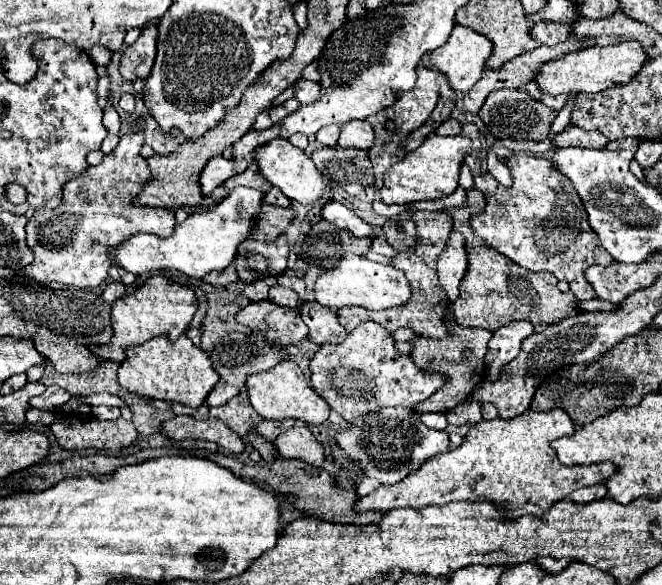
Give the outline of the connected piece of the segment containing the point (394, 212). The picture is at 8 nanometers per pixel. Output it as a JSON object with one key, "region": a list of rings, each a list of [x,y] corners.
{"region":[[[381,200],[373,202],[373,210],[375,210],[377,214],[385,216],[385,218],[395,218],[395,216],[401,216],[401,214],[405,214],[405,212],[407,212],[407,208],[405,208],[405,206],[389,206],[389,204],[381,202]]]}

